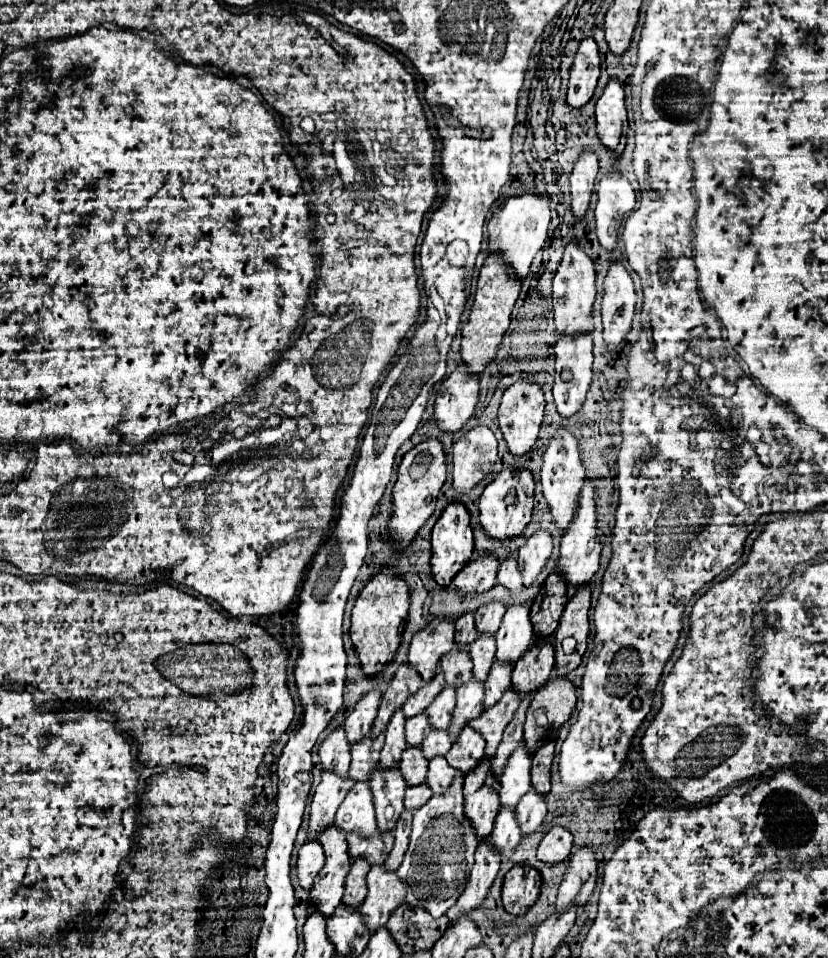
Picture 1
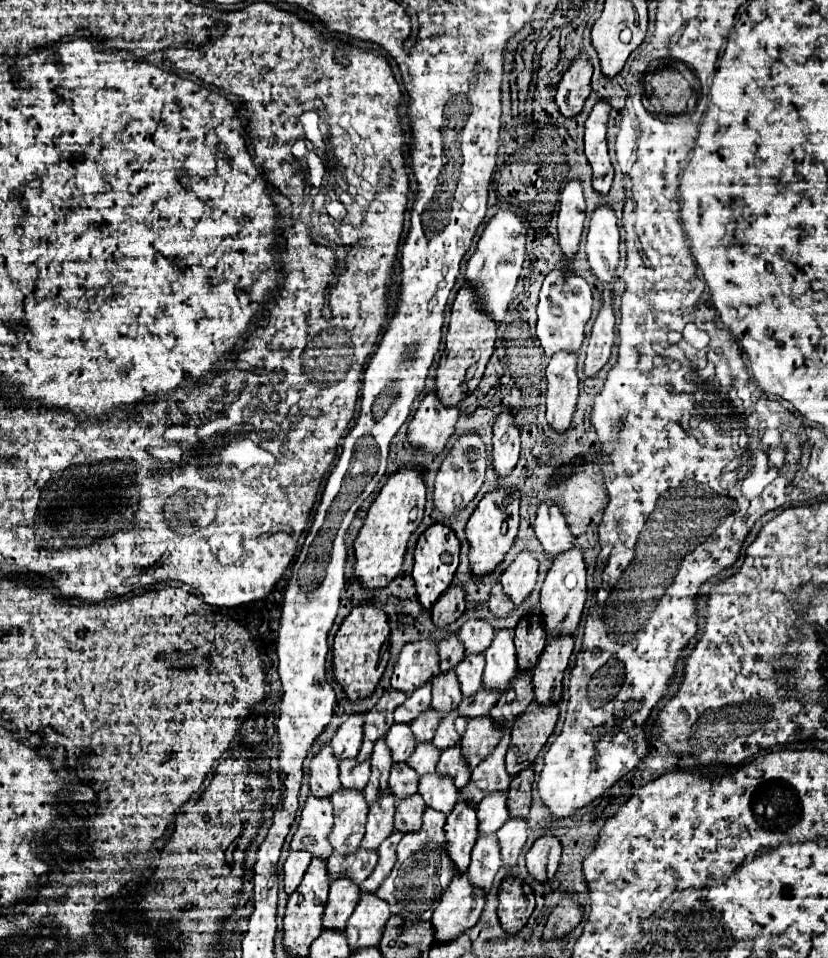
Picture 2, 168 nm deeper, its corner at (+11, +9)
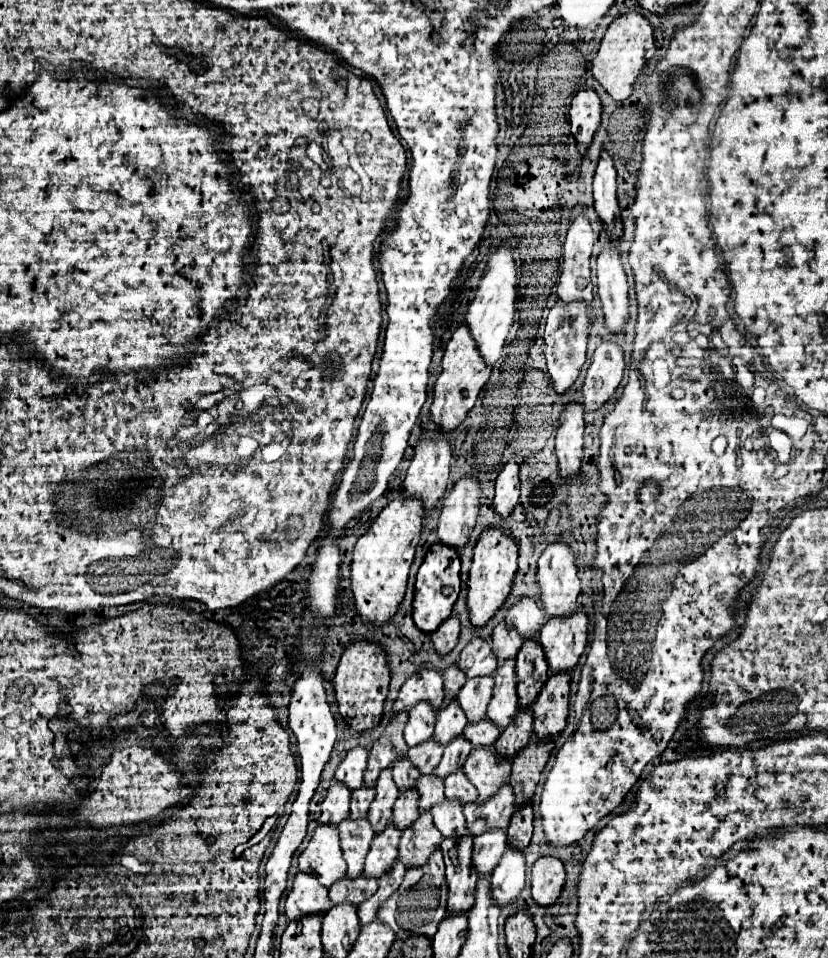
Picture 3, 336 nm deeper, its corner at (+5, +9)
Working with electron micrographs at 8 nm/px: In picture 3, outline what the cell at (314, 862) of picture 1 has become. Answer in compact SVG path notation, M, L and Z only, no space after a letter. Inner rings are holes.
M299 872L293 880L293 888L287 896L285 904L285 914L289 920L305 916L305 914L325 914L333 906L327 896L327 888L313 878L309 872Z

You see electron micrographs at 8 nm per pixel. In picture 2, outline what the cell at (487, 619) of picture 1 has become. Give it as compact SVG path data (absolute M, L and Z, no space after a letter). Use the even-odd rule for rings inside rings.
M471 618L463 624L463 628L457 634L459 634L459 642L463 642L465 654L483 654L487 646L491 646L491 638L495 636L495 630L485 620Z

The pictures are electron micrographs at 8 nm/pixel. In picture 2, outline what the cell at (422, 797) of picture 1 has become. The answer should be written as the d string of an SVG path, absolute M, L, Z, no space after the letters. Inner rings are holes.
M415 794L415 796L399 802L397 812L395 812L395 830L403 832L403 834L419 832L421 824L423 824L423 820L421 820L423 810L425 810L425 802L423 802L421 794Z

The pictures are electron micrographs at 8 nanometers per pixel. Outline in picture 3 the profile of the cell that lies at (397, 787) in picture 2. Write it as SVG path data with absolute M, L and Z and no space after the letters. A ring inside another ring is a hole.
M407 788L403 792L399 792L399 798L393 806L393 824L401 826L401 830L405 826L409 826L409 822L413 822L413 818L417 818L419 814L419 792L417 788Z

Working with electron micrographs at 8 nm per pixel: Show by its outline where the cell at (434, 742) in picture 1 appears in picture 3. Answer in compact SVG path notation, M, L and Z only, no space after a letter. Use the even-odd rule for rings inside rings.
M423 774L417 780L417 790L421 794L421 802L419 802L421 810L429 810L429 806L445 800L445 796L443 796L443 780L439 776L435 776L435 774Z

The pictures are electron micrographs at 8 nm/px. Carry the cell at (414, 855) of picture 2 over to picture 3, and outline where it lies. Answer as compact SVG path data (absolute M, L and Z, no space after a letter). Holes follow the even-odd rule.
M435 848L427 864L411 866L405 872L401 888L397 888L397 894L389 896L389 900L381 904L381 910L377 916L381 916L381 920L395 930L397 938L403 936L403 930L407 930L409 934L425 934L433 938L433 930L437 930L437 922L441 922L441 918L445 918L447 914L447 892L449 890L445 880L443 854L441 854L441 848Z

